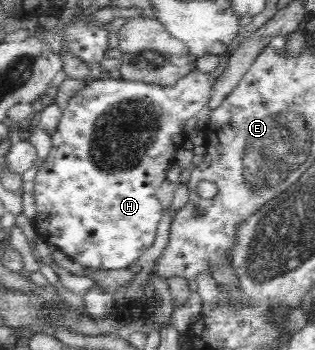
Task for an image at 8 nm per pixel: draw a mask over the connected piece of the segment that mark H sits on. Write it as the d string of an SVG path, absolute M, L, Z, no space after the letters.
M196 69L190 71L178 79L174 85L158 85L156 83L144 83L138 81L104 79L95 80L80 89L69 101L66 109L63 110L63 117L60 121L58 132L51 139L50 151L43 165L36 171L34 177L34 199L36 200L36 219L32 221L38 236L46 239L62 253L66 253L74 263L84 267L96 269L112 269L129 267L135 259L140 257L156 239L158 225L162 221L165 207L158 200L157 190L166 180L166 173L174 162L173 153L182 146L185 141L183 134L184 123L188 119L198 116L213 99L213 92L217 82L221 79L222 72L203 71Z

